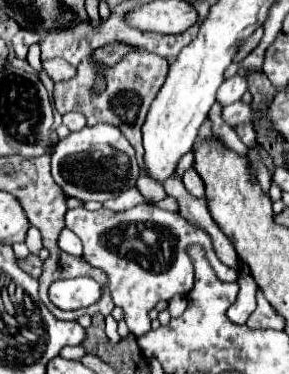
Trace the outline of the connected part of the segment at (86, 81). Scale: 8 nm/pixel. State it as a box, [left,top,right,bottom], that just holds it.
[53,49,169,171]

